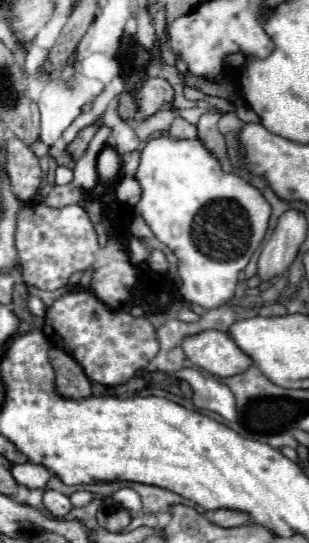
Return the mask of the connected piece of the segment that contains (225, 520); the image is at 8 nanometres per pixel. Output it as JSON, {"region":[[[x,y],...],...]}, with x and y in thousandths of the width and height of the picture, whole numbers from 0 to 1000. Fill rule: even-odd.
{"region":[[[706,937],[680,948],[680,963],[706,967],[706,971],[783,971],[803,959],[809,959],[809,952],[796,945],[738,941],[738,937]]]}

